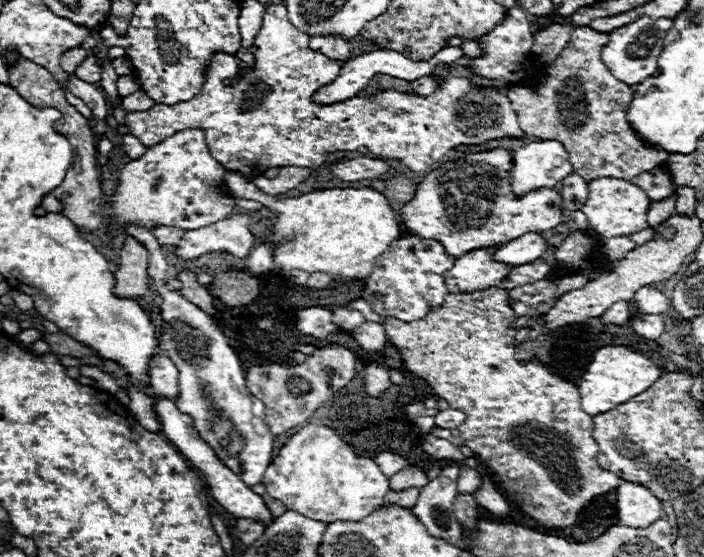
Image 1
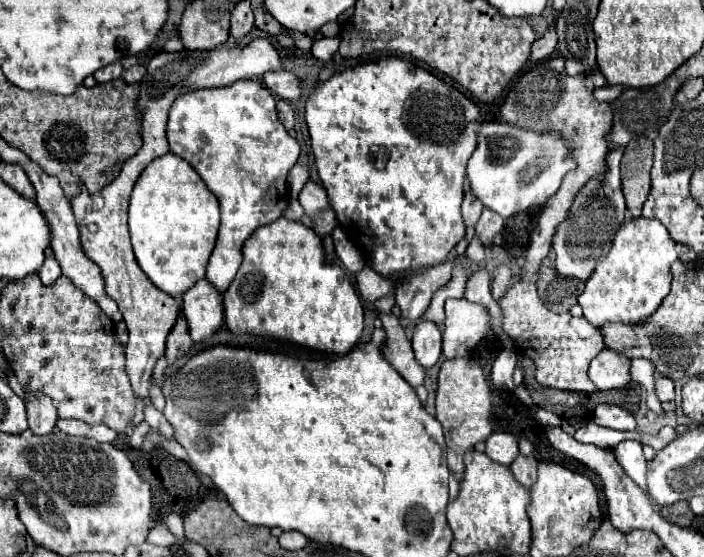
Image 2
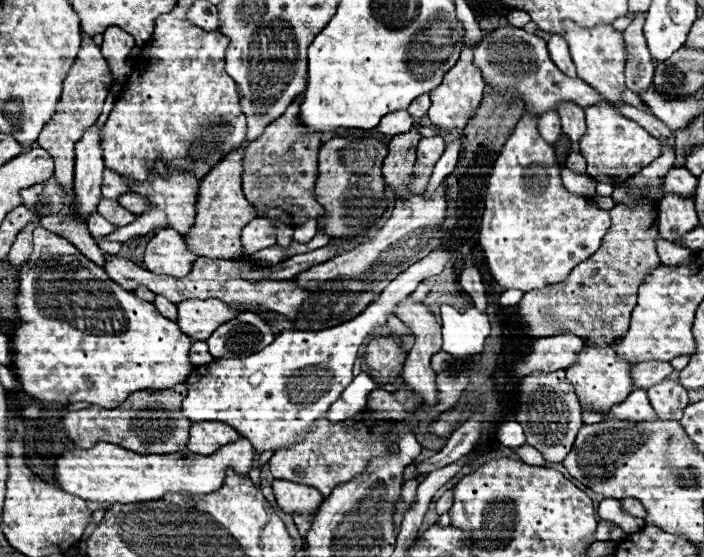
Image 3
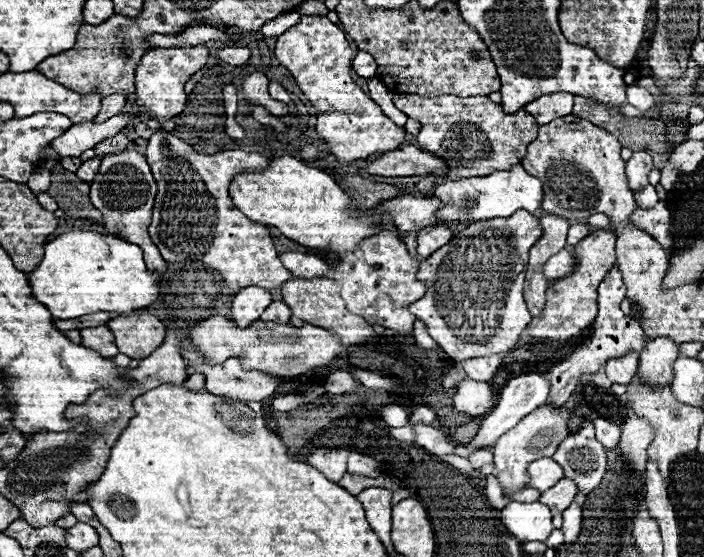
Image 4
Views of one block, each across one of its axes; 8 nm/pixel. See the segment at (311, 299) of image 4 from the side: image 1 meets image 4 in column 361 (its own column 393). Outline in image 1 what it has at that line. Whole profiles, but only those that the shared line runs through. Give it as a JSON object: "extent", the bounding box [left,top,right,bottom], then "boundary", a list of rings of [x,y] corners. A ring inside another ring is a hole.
{"extent":[384,290,620,528],"boundary":[[[478,290],[474,294],[446,294],[446,304],[430,310],[430,314],[426,314],[424,320],[418,320],[418,322],[402,322],[398,318],[384,318],[384,330],[386,330],[386,336],[388,340],[398,348],[398,352],[402,354],[402,361],[404,366],[414,372],[416,376],[424,378],[430,388],[434,390],[434,394],[442,400],[446,400],[452,408],[458,408],[458,410],[464,410],[464,414],[468,416],[468,424],[462,424],[458,428],[460,432],[460,438],[464,440],[464,446],[468,446],[476,456],[482,458],[482,462],[486,464],[488,472],[494,476],[494,480],[506,490],[506,497],[508,500],[512,500],[514,504],[518,504],[528,516],[536,518],[536,521],[541,525],[548,528],[566,528],[572,526],[578,518],[578,512],[594,498],[594,496],[600,496],[600,494],[606,494],[610,492],[612,488],[618,488],[620,486],[620,478],[608,470],[602,470],[598,466],[598,444],[594,442],[592,438],[592,416],[586,414],[580,406],[580,392],[574,384],[562,380],[560,376],[548,372],[540,362],[518,362],[514,358],[514,336],[516,336],[516,330],[510,330],[510,322],[514,322],[518,316],[514,314],[514,310],[510,308],[508,304],[508,292],[506,290]]]}

